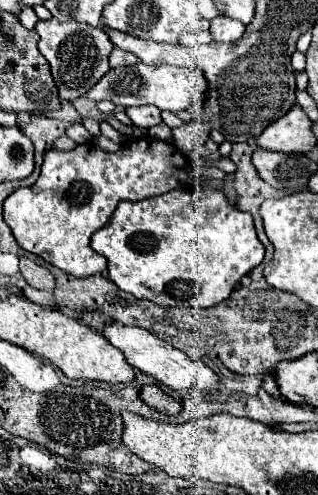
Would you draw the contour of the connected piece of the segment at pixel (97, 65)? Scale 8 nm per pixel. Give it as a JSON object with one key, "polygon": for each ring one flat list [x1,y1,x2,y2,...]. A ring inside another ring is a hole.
{"polygon":[[49,19,37,21,37,33,39,33,37,47,49,63,61,101,75,101,87,95,89,89,109,71,109,53,113,49,113,43,109,41,101,27,83,25,77,21,61,23,57,19]]}

